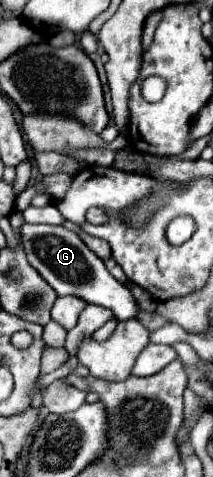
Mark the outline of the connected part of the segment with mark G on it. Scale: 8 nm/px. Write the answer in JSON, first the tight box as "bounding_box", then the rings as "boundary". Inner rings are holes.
{"bounding_box":[22,223,138,319],"boundary":[[[26,223],[22,227],[22,239],[24,239],[24,251],[30,265],[44,277],[44,281],[58,293],[58,297],[74,295],[86,303],[106,307],[114,313],[116,319],[136,317],[138,305],[132,293],[108,273],[102,259],[96,253],[92,253],[76,233],[64,229],[62,225],[56,227],[56,225]]]}

